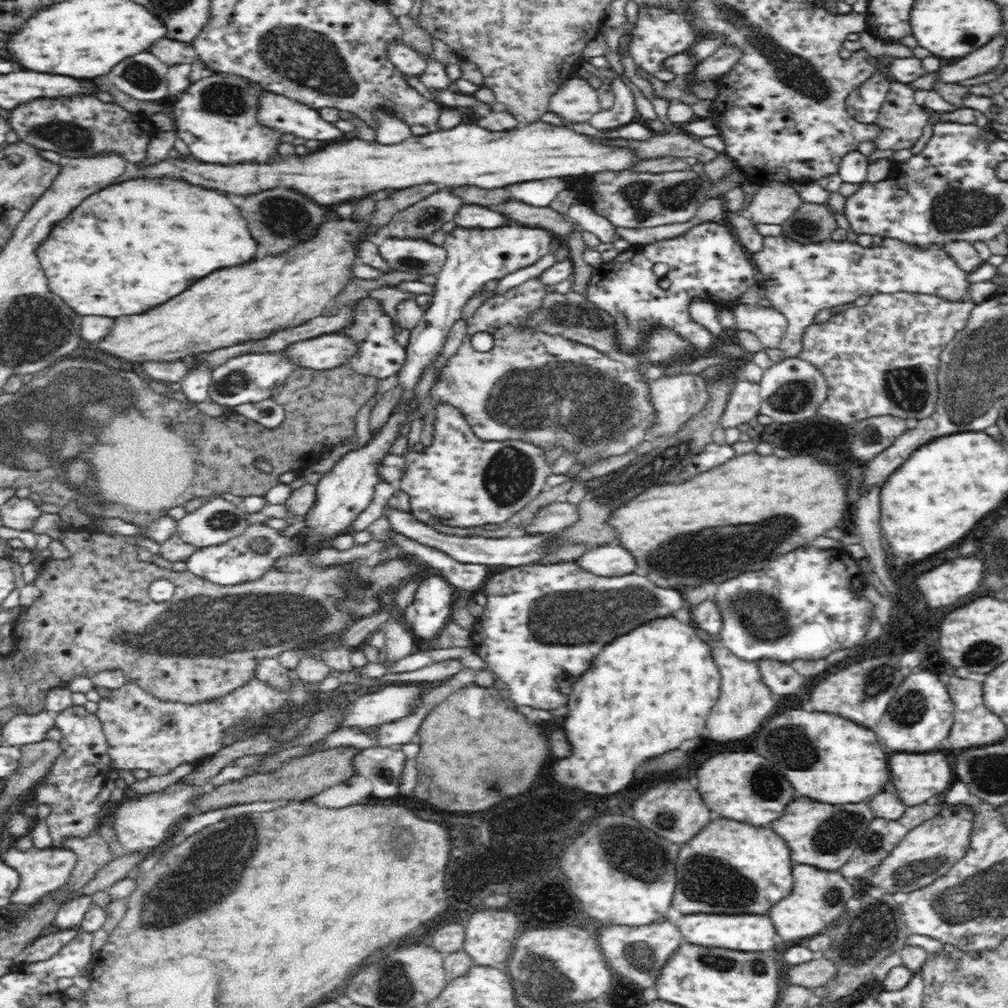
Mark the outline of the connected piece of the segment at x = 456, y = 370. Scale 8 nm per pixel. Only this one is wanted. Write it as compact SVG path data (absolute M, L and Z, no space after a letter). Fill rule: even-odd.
M537 277L528 279L526 282L508 289L503 295L497 295L487 298L474 312L472 318L466 320L467 328L466 334L457 349L456 354L449 358L446 365L442 368L439 380L437 380L428 392L428 397L425 399L417 399L418 404L412 412L414 419L422 419L423 426L420 432L420 441L424 446L430 446L434 442L434 422L436 422L436 406L440 404L447 404L451 408L459 410L461 417L469 424L469 429L481 440L481 441L503 441L504 439L515 438L524 439L531 443L538 444L540 446L562 446L563 452L568 450L574 450L578 452L578 465L588 465L591 461L608 458L610 455L626 454L630 450L636 450L644 439L649 439L648 428L653 423L653 408L651 407L648 395L648 381L644 379L644 375L640 374L636 368L626 368L621 361L610 359L605 353L580 344L579 342L567 339L564 335L560 334L547 334L547 332L541 332L535 330L533 326L527 324L529 319L535 316L536 310L542 306L544 302L544 296L548 294L548 291L544 289ZM477 332L487 332L494 338L493 347L487 352L479 352L472 347L470 338Z

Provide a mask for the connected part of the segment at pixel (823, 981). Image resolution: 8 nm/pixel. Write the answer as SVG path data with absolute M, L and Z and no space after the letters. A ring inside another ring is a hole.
M818 956L810 962L798 964L787 972L790 984L803 987L825 987L825 985L838 976L838 966L829 958Z

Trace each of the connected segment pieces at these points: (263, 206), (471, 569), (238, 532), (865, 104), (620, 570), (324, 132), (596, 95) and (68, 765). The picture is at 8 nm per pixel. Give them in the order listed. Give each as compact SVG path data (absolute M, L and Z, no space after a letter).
M272 188L252 194L244 198L240 210L248 220L252 236L268 251L268 255L286 252L288 248L306 242L304 238L308 238L308 234L312 234L312 230L316 230L316 226L326 218L322 206L312 202L308 196L302 196L286 188Z
M396 532L391 540L397 544L402 553L414 555L418 560L426 562L428 566L438 568L441 576L454 589L472 594L469 597L471 599L482 590L486 578L497 570L490 564L462 564L439 550L422 546Z
M210 498L194 512L189 512L182 519L177 520L175 535L185 544L195 546L197 549L209 548L210 546L218 546L228 542L230 538L242 536L246 530L250 529L250 517L244 512L241 505L236 506L224 498Z
M894 56L877 57L876 70L868 80L864 81L847 98L847 112L858 122L865 125L876 122L888 92L890 92L890 74Z
M622 544L591 547L576 561L584 569L597 575L604 574L604 576L624 576L624 574L630 574L638 568L636 558L628 550L624 550Z
M267 91L266 96L260 98L260 107L262 110L258 118L264 116L264 122L272 122L272 126L284 126L286 132L300 138L322 142L348 140L348 132L340 130L332 122L326 122L316 110L300 106L298 102L288 102L288 98Z
M573 76L552 96L548 110L572 122L590 120L594 114L602 112L602 93L592 88L588 79Z
M72 706L55 713L55 716L57 729L63 735L60 745L64 747L64 752L50 768L50 774L34 790L34 799L51 807L52 811L45 819L52 838L51 847L61 848L64 837L85 837L97 833L98 814L103 808L98 796L114 766L107 753L108 743L103 723L96 713L90 713L83 706Z

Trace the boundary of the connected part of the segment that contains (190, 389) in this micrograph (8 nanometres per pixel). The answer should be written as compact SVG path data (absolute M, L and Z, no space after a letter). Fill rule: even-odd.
M192 353L186 358L180 358L178 361L185 361L187 371L184 378L180 380L182 392L190 404L198 404L208 400L211 381L210 361L204 359L208 353Z

